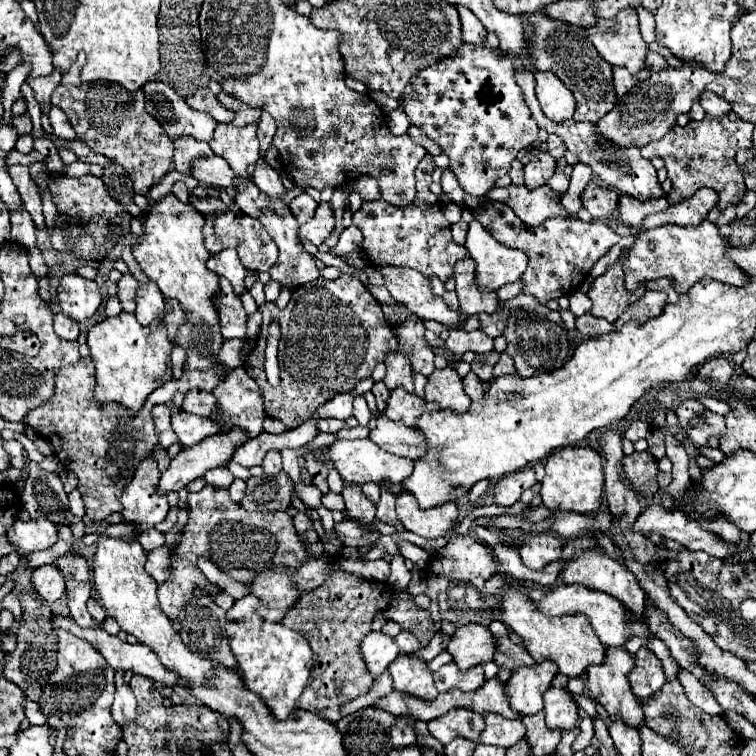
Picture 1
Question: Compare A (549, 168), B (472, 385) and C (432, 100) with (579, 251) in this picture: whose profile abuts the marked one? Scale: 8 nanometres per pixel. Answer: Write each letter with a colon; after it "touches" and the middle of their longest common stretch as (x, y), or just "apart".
A: apart
B: apart
C: touches (461, 187)

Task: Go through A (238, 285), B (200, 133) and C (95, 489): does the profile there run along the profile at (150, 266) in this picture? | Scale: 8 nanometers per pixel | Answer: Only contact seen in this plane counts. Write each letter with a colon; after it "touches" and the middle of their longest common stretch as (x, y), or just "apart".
A: touches (209, 268)
B: apart
C: touches (203, 370)

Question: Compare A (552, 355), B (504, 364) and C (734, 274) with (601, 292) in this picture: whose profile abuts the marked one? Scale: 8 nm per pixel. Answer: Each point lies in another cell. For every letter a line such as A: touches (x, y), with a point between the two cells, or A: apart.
A: apart
B: apart
C: touches (623, 277)

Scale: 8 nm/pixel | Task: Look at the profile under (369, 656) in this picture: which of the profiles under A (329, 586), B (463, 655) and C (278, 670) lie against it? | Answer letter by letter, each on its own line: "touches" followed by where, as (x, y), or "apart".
A: touches (361, 656)
B: apart
C: apart

